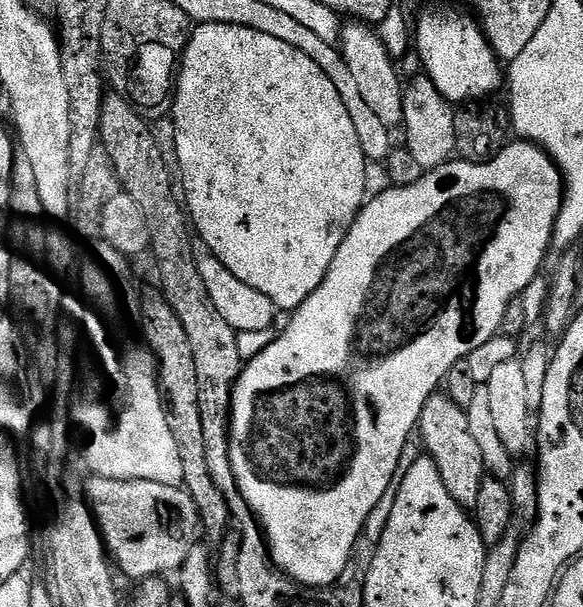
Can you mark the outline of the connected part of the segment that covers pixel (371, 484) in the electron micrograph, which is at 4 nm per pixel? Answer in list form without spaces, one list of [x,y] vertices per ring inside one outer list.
[[[515,139],[504,145],[491,161],[478,165],[472,161],[451,159],[436,169],[424,172],[417,183],[387,187],[384,193],[373,197],[359,210],[353,227],[345,235],[341,247],[337,247],[337,255],[333,255],[333,263],[317,291],[313,291],[313,295],[309,295],[309,299],[305,299],[305,303],[290,314],[287,330],[276,341],[269,342],[252,361],[250,358],[244,364],[231,400],[230,455],[241,495],[245,503],[249,503],[263,536],[267,538],[267,548],[275,566],[295,584],[307,585],[310,589],[334,586],[334,581],[346,571],[355,553],[355,544],[364,536],[363,528],[369,514],[377,503],[381,503],[381,495],[389,491],[389,483],[393,483],[397,463],[401,463],[401,451],[405,451],[412,440],[425,403],[429,403],[434,393],[440,392],[449,371],[458,361],[467,360],[469,354],[481,347],[481,343],[489,343],[489,339],[497,336],[509,301],[524,293],[529,283],[540,276],[542,269],[539,268],[547,257],[547,249],[552,248],[555,220],[561,211],[563,173],[541,146]]]

